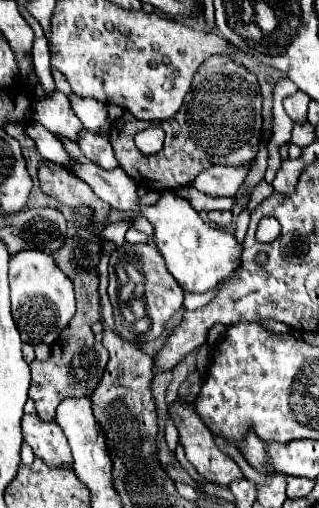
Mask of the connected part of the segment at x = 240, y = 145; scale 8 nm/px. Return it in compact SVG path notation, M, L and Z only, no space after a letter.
M211 55L199 65L179 113L159 123L165 131L165 145L157 155L145 157L135 147L133 137L143 131L147 123L135 119L129 111L125 111L121 119L113 121L109 141L119 165L139 187L167 191L189 185L197 173L213 165L233 167L253 159L259 151L261 123L261 91L257 77L229 57Z

